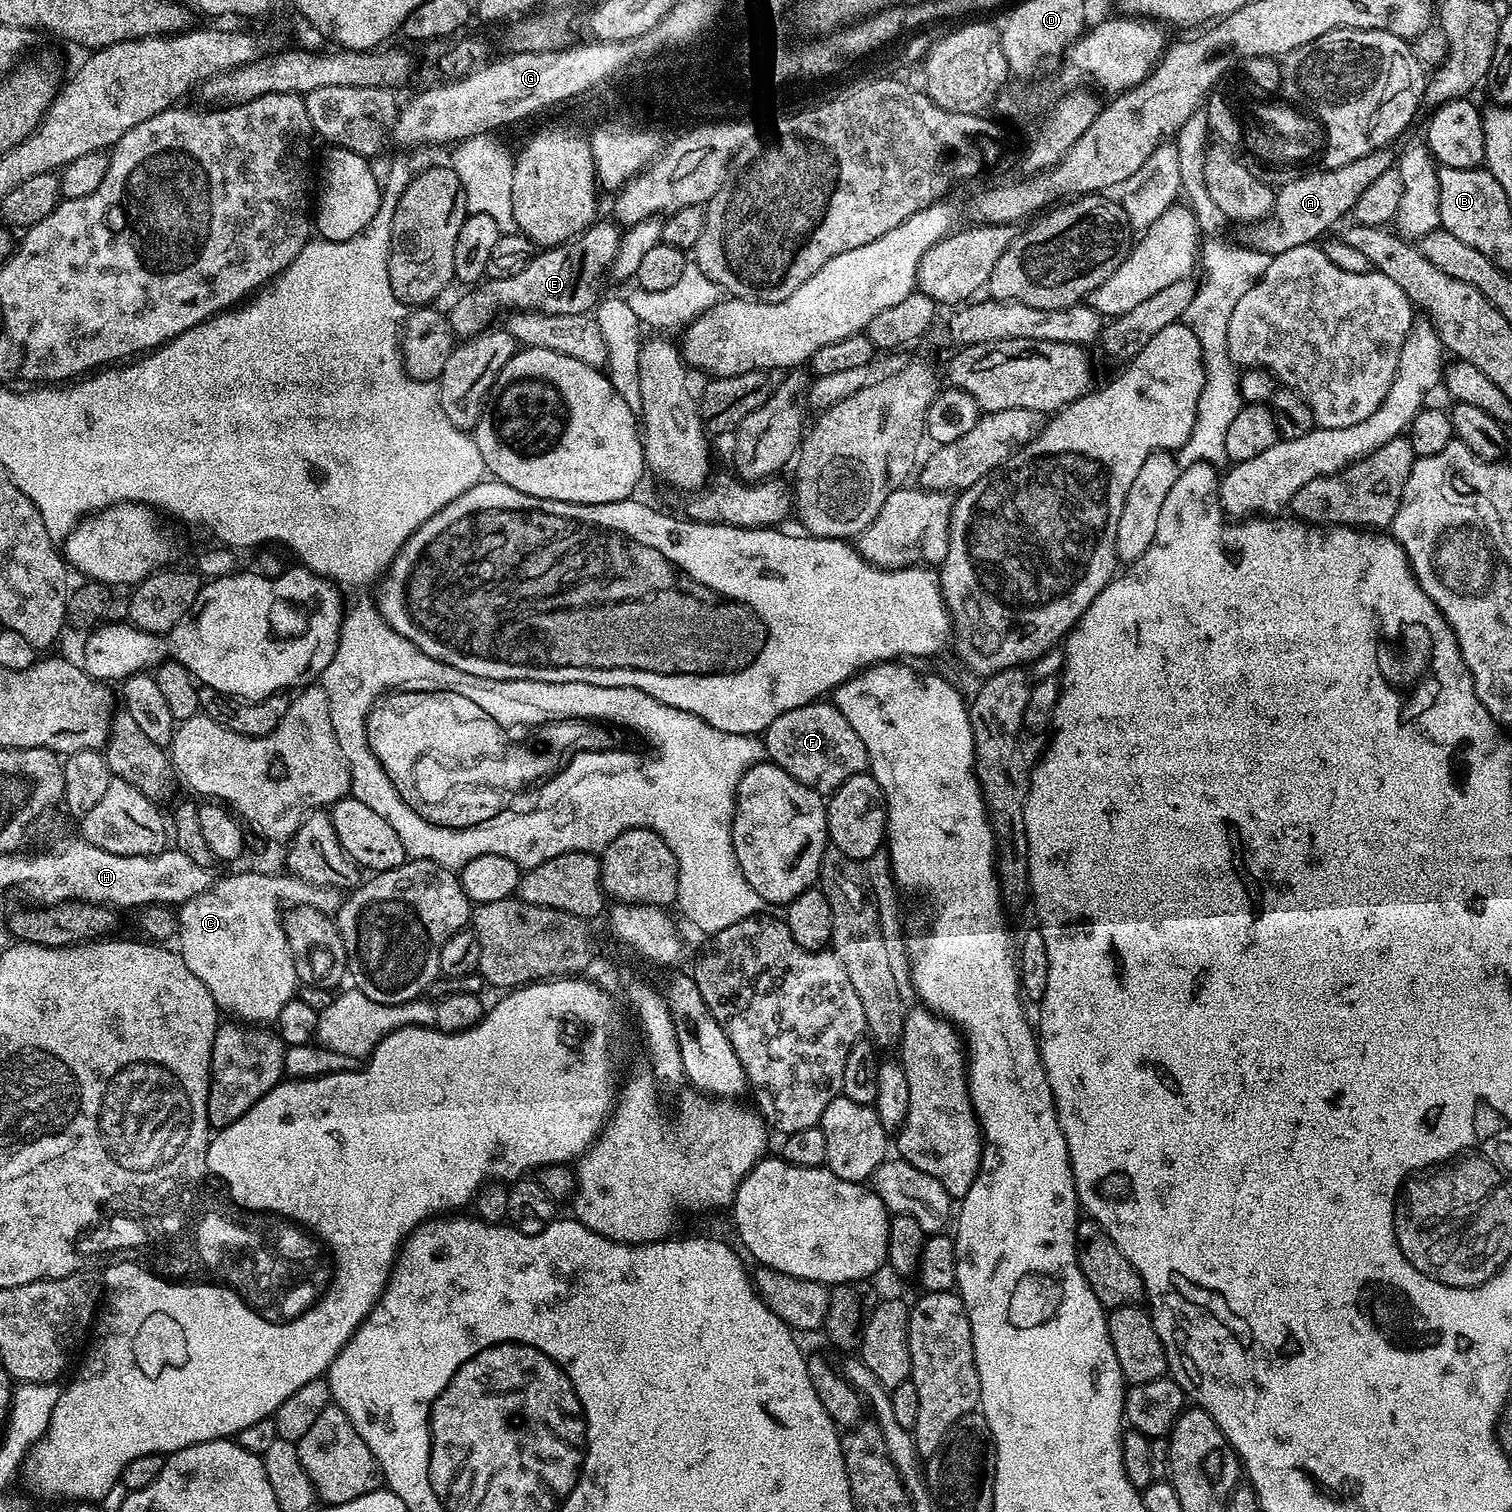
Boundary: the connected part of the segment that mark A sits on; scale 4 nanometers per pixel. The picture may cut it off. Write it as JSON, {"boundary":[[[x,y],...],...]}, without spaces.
{"boundary":[[[1380,148],[1344,166],[1318,168],[1314,172],[1292,179],[1275,191],[1273,216],[1251,223],[1247,227],[1248,236],[1244,239],[1245,243],[1256,251],[1273,256],[1292,250],[1295,246],[1317,241],[1317,237],[1323,237],[1328,232],[1326,230],[1347,211],[1349,213],[1355,209],[1358,198],[1367,186],[1394,166],[1394,154],[1392,158],[1391,152],[1391,149]]]}

